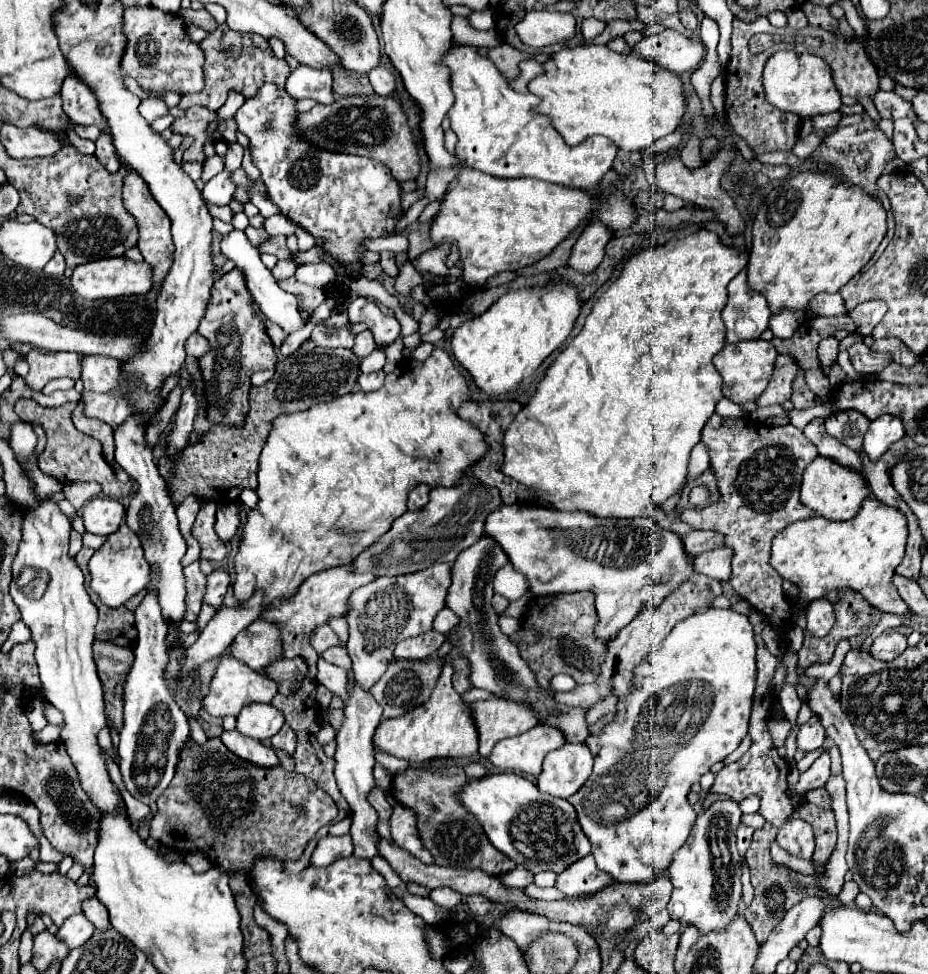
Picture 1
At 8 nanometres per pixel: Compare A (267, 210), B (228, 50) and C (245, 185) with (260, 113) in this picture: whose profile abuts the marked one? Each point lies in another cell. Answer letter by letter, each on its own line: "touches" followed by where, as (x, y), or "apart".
A: touches (275, 204)
B: touches (263, 85)
C: touches (265, 186)

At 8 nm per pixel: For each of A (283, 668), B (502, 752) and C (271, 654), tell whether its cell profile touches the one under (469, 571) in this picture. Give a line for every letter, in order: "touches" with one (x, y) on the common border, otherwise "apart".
A: apart
B: touches (557, 728)
C: apart

